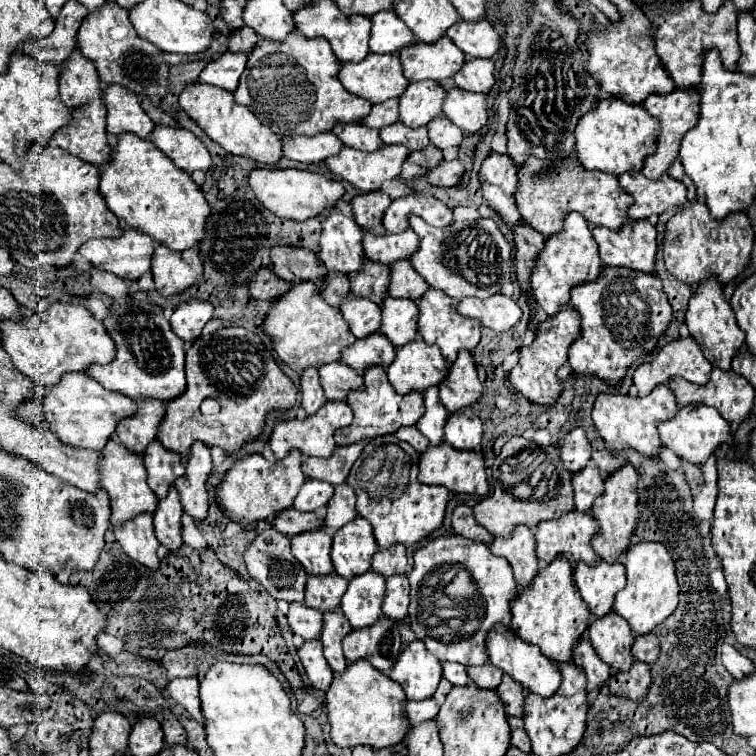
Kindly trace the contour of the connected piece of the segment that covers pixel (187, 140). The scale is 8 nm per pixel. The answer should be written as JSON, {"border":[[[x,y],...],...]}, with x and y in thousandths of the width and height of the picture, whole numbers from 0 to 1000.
{"border":[[[205,167],[200,188],[247,230],[255,230],[258,225],[274,228],[282,222],[274,196],[245,169]]]}

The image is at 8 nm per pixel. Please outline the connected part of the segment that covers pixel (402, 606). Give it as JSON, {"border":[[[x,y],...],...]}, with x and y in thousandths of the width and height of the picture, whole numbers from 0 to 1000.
{"border":[[[536,759],[512,765],[512,788],[507,796],[507,815],[520,823],[533,823],[541,804],[541,767]]]}

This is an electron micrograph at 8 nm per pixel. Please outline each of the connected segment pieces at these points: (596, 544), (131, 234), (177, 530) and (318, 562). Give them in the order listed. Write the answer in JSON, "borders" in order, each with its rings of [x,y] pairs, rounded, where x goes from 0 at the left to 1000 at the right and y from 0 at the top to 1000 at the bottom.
{"borders":[[[[824,616],[819,624],[806,630],[800,635],[800,653],[792,656],[784,667],[784,685],[792,690],[795,704],[782,714],[784,728],[792,733],[800,743],[816,743],[819,735],[832,725],[835,706],[845,693],[845,672],[843,672],[843,635],[840,635],[840,619]]],[[[163,302],[155,317],[115,317],[104,328],[104,336],[136,360],[165,370],[184,370],[200,357],[202,317],[184,304]]],[[[226,646],[221,659],[213,661],[205,675],[205,706],[210,720],[216,720],[221,730],[231,730],[242,720],[239,683],[242,683],[242,669],[237,653],[231,646]]],[[[414,701],[385,714],[388,735],[398,743],[409,762],[433,762],[440,757],[438,746],[438,706],[433,701]]]]}

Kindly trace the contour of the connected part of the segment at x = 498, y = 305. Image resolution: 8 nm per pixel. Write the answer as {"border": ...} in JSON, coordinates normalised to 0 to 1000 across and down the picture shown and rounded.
{"border":[[[652,389],[644,397],[615,394],[604,402],[604,413],[620,421],[634,421],[639,431],[655,439],[671,439],[689,421],[689,407],[684,405],[684,399],[665,389]]]}

